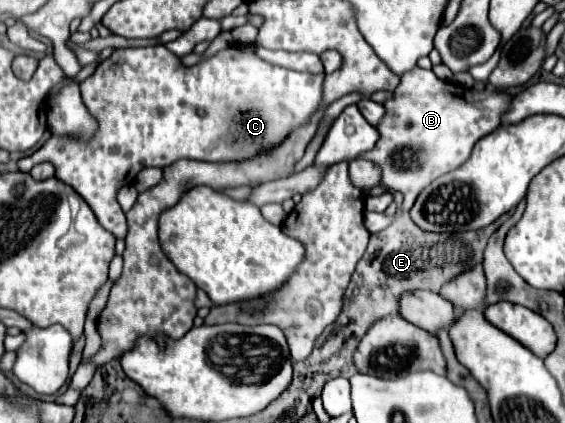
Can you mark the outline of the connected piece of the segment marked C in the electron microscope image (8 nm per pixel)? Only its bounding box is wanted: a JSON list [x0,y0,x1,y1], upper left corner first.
[17,43,325,237]

